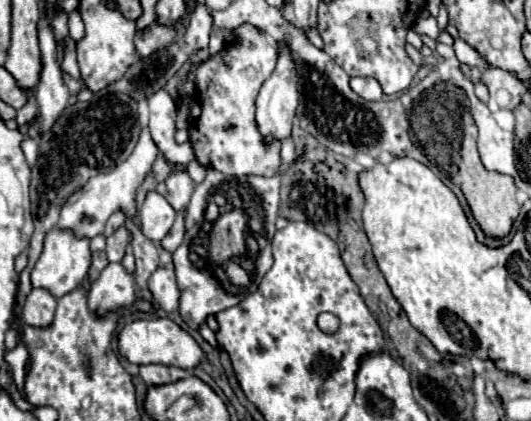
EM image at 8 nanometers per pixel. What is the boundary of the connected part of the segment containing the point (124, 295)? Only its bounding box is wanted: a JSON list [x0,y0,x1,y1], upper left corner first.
[89,263,135,317]

